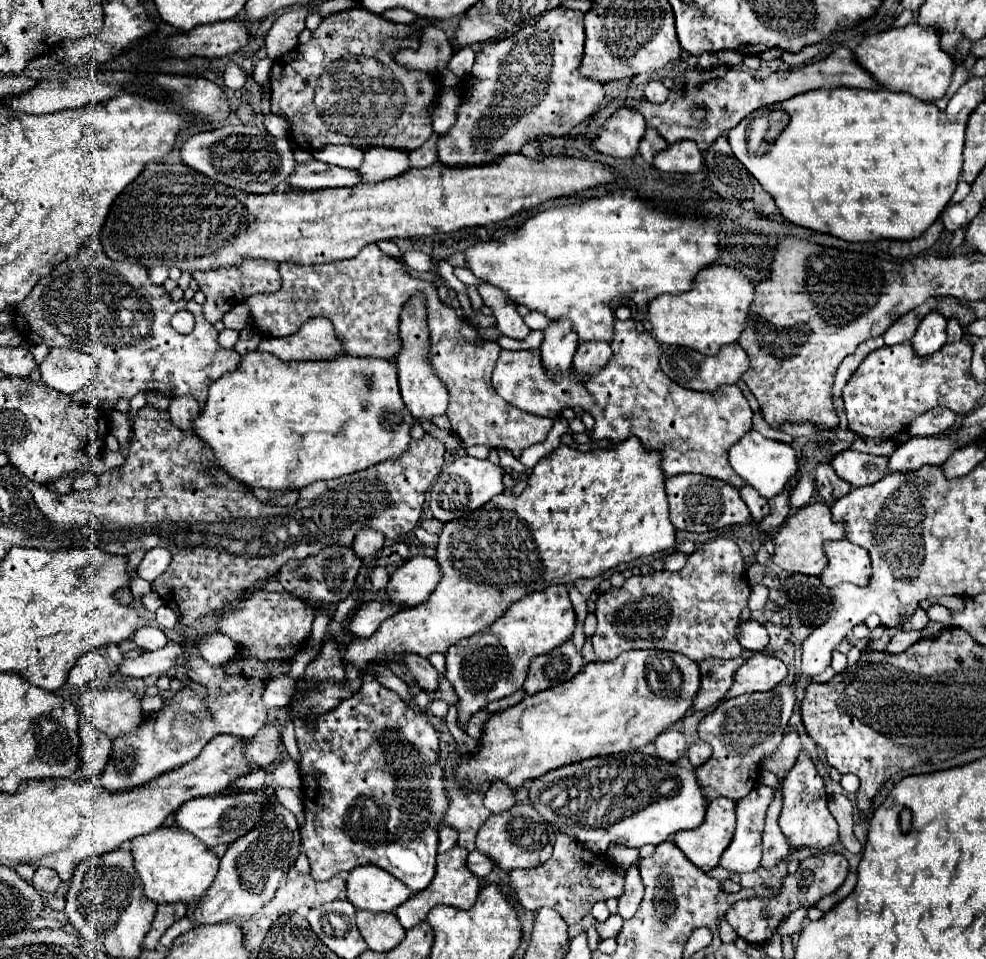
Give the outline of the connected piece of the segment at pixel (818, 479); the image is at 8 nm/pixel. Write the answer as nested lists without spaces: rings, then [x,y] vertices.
[[[826,462],[826,464],[818,464],[814,470],[814,482],[818,488],[818,494],[828,502],[836,502],[840,496],[848,494],[852,490],[852,486],[846,480],[840,480],[840,476],[836,476],[834,468]]]

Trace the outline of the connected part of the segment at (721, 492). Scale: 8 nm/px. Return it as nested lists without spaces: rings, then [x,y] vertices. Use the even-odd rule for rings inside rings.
[[[678,474],[666,480],[666,496],[670,502],[670,520],[678,530],[708,532],[732,524],[742,524],[750,518],[748,506],[740,498],[740,492],[722,480],[700,474]]]

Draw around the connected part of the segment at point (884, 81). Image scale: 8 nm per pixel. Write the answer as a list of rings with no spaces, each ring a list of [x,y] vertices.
[[[910,22],[904,28],[892,28],[874,36],[866,36],[854,50],[856,60],[886,88],[892,92],[908,92],[920,100],[942,98],[952,82],[956,60],[940,48],[940,30]]]

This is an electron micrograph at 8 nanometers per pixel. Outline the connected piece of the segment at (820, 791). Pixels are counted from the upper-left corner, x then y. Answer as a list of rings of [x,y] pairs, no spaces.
[[[802,750],[794,768],[782,780],[782,812],[780,812],[780,830],[784,832],[792,848],[818,848],[824,850],[838,842],[838,822],[828,810],[824,778],[818,774],[808,752]]]

